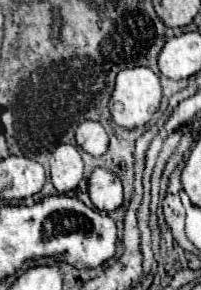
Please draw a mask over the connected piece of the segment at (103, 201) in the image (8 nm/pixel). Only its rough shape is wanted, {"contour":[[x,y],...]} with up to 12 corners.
{"contour":[[95,168],[87,184],[99,210],[123,204],[121,180],[107,168]]}

